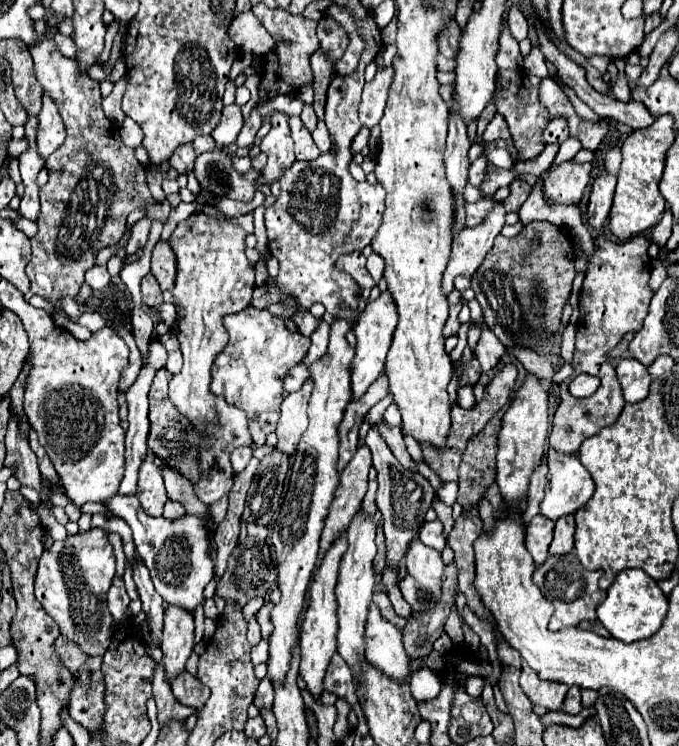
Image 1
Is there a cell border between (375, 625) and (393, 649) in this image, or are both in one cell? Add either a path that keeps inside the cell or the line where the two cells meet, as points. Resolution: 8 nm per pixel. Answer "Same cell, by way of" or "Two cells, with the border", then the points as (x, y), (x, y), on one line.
Same cell, by way of (382, 637)

